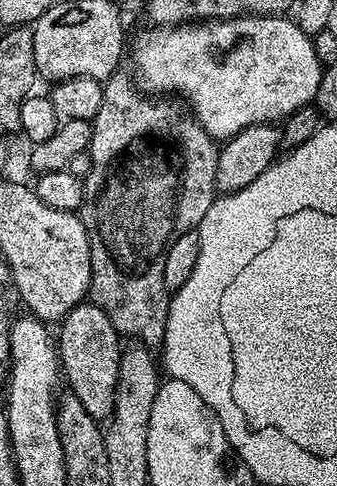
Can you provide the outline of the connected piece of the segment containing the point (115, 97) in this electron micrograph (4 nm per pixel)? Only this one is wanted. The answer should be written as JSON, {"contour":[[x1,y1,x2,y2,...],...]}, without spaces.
{"contour":[[116,71,103,83,104,102,100,102,100,114,92,122,88,149,92,170,84,178,86,199,80,209,92,262,88,300,108,314,119,337,134,336,130,338,154,350,164,338,170,309,171,293,164,286,164,258,168,258,170,244,180,234,195,231,214,205,219,145,189,111,181,112,170,101,173,99,155,98,143,92,131,73,126,72]]}

